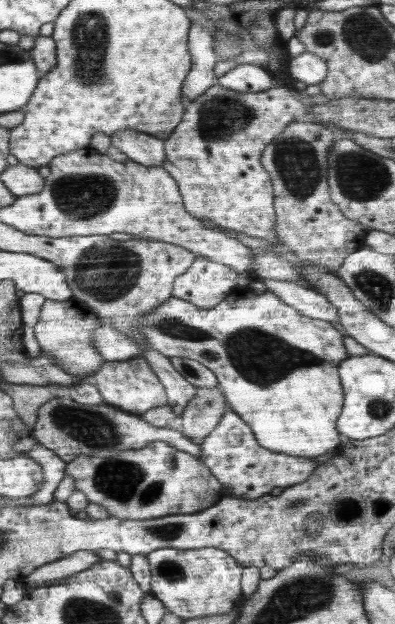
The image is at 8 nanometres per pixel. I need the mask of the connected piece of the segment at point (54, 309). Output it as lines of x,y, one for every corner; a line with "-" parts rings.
74,296
65,301
46,299
42,305
38,322
34,325
34,335
42,353
54,355
56,365
75,378
88,379
104,364
102,356
94,348
94,321
96,315
90,307

